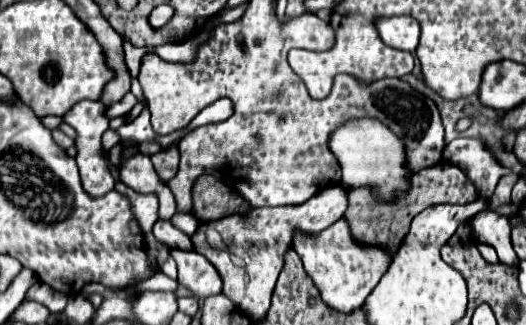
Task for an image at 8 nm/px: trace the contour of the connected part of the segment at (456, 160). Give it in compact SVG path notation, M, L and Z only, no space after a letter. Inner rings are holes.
M473 138L451 140L443 150L443 158L461 168L475 184L479 196L485 200L489 200L499 178L507 172L503 166L499 166L499 162L483 146L483 142Z

